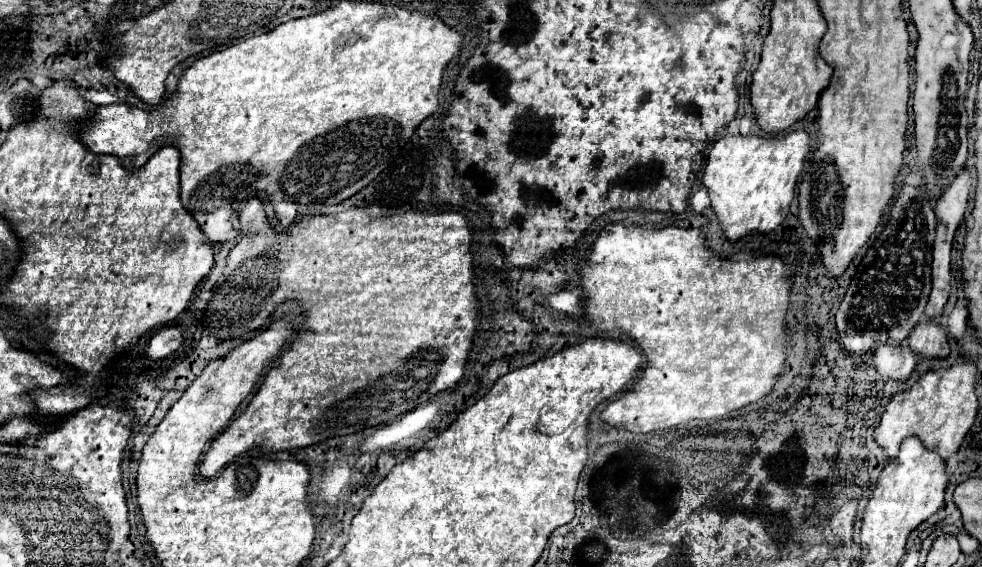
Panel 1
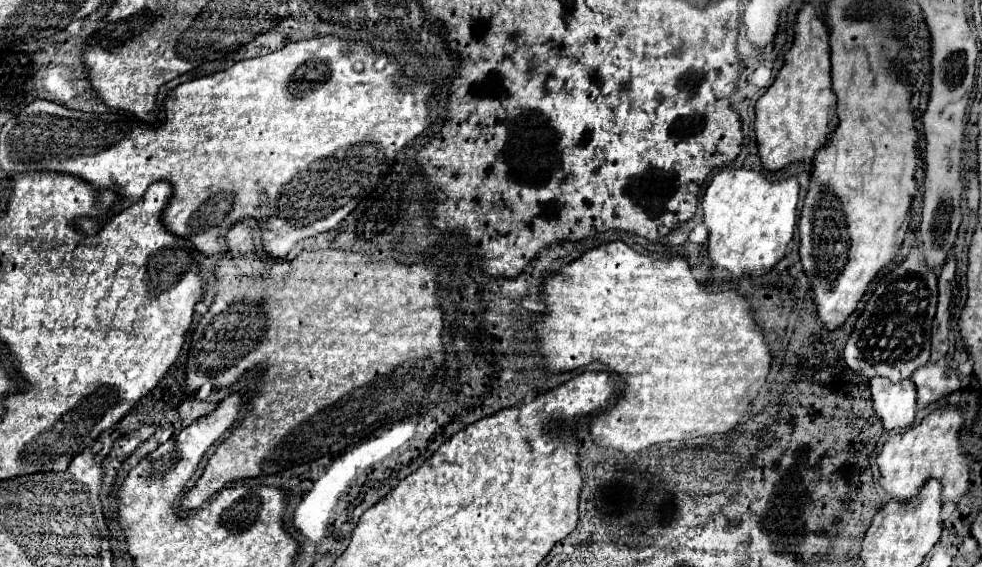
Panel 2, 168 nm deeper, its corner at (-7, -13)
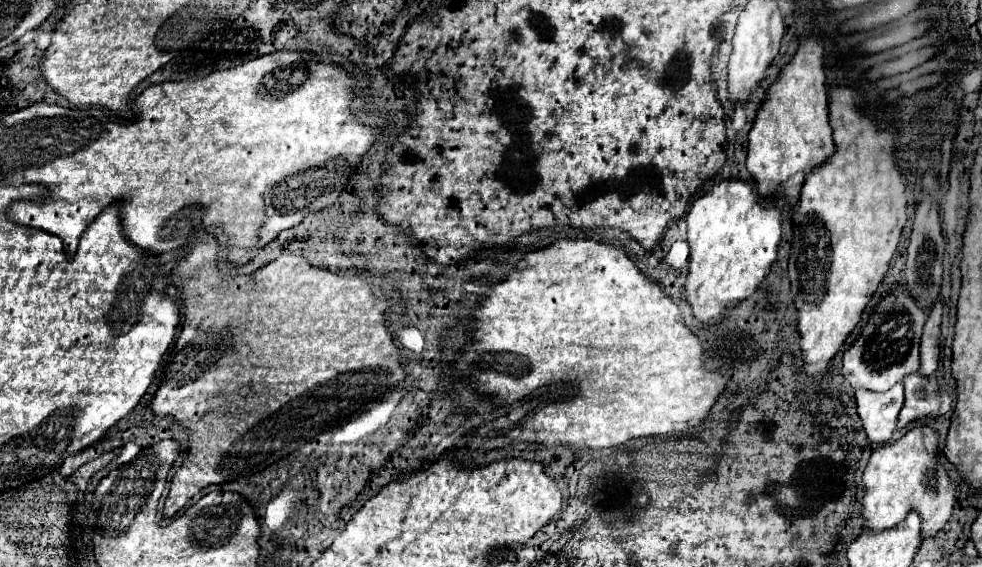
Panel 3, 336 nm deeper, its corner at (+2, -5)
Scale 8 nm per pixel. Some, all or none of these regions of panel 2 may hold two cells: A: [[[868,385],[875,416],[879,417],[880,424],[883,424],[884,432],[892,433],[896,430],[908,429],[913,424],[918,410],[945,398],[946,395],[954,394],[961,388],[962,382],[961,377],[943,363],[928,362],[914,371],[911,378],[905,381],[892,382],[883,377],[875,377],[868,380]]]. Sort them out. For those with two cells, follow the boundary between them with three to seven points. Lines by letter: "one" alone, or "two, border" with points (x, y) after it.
A: two, border (910, 379), (914, 384), (915, 405), (918, 409)

